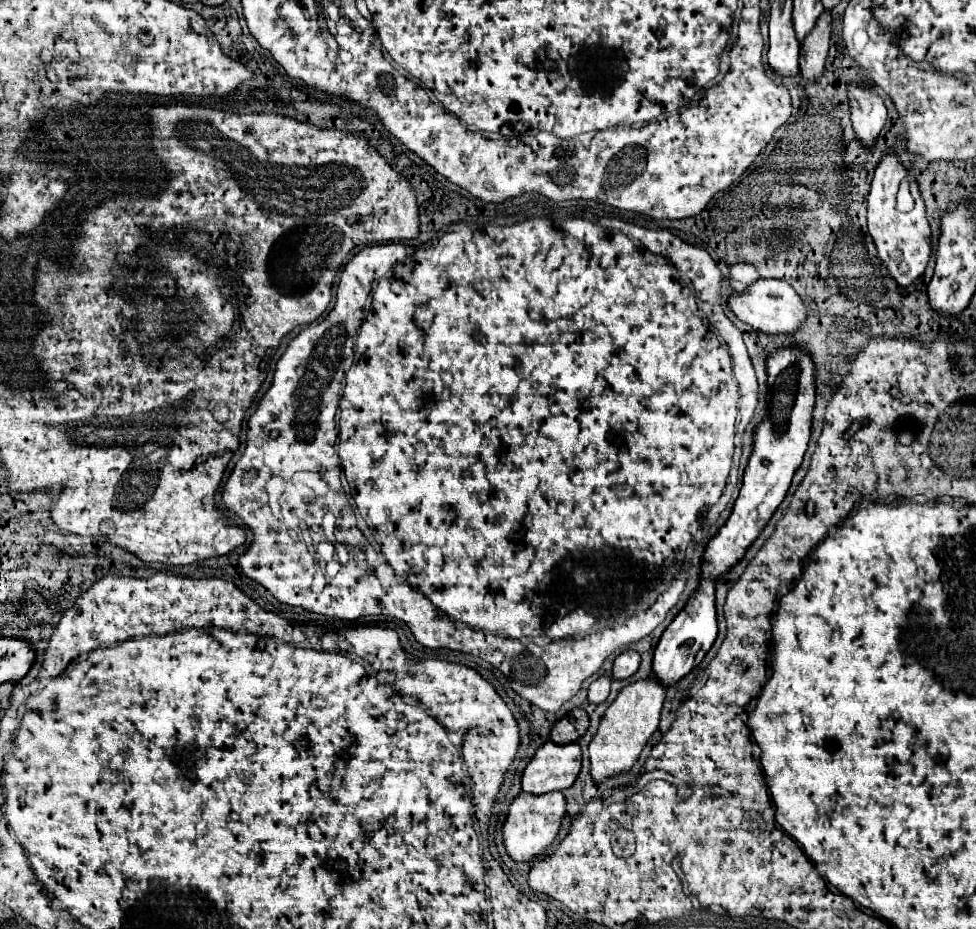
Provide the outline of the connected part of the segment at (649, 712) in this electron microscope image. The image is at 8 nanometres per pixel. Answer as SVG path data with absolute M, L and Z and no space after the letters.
M653 678L639 680L635 684L625 686L615 702L607 708L601 718L599 730L589 744L589 758L591 758L591 776L595 784L605 782L607 778L625 774L633 768L639 754L643 752L647 740L659 726L659 714L665 700L665 688L657 684Z

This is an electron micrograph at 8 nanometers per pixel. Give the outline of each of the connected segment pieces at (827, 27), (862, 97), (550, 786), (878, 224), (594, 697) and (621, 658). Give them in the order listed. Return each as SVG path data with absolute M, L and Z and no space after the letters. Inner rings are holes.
M823 12L813 28L813 34L801 44L801 76L809 82L819 80L825 74L825 58L829 52L829 34L831 34L831 16Z
M849 84L849 102L851 102L851 124L857 140L865 148L873 148L875 140L885 126L887 108L883 100L871 92L863 90L855 84Z
M545 742L523 772L523 792L547 794L567 790L581 770L581 746L577 742L557 746Z
M883 156L875 168L875 178L871 182L871 190L867 196L867 228L877 248L877 258L895 278L895 282L899 286L915 284L923 276L931 256L931 228L925 218L925 204L919 194L919 188L895 156ZM901 180L911 182L911 194L915 198L915 208L907 214L895 208L895 196Z
M601 676L595 682L591 682L591 686L589 686L589 702L591 704L605 702L607 696L609 696L609 684L611 684L611 678L607 678L607 676Z
M637 652L619 654L615 658L615 662L613 662L613 678L615 680L625 680L625 678L633 676L637 672L637 668L639 668L639 662L641 662L641 658L639 658Z

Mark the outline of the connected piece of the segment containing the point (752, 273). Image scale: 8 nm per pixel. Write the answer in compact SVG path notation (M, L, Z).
M733 264L731 272L729 272L729 280L735 292L743 294L751 284L755 284L759 280L759 272L753 264Z

